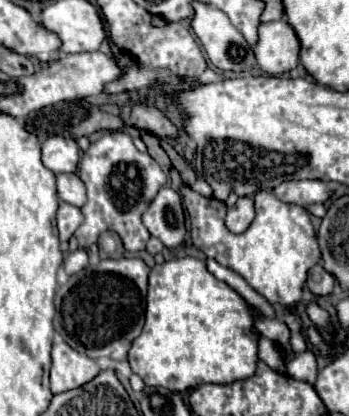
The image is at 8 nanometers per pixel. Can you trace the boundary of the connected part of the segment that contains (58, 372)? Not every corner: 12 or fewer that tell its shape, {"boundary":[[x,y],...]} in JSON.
{"boundary":[[68,343],[52,347],[50,391],[82,387],[102,369]]}

